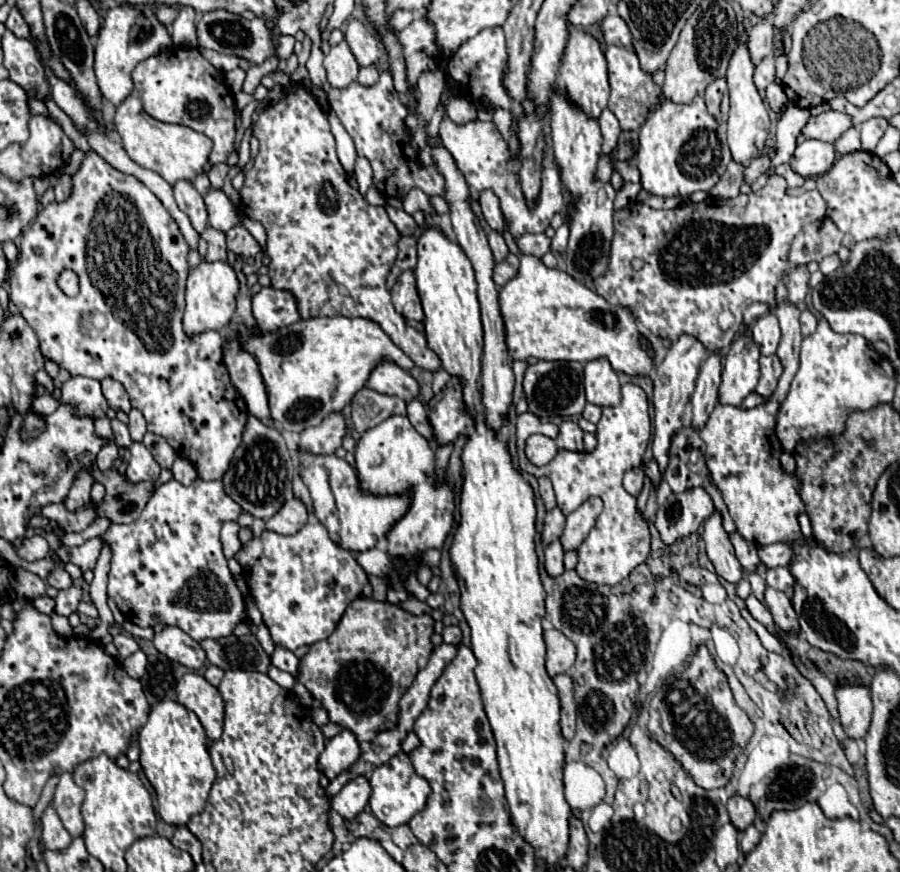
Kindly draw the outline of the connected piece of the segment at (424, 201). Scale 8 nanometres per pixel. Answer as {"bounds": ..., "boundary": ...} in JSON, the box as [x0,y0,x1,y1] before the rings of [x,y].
{"bounds":[402,189,436,215],"boundary":[[[412,189],[404,199],[402,199],[402,203],[404,203],[404,211],[406,213],[414,213],[414,211],[424,211],[424,213],[430,213],[430,215],[436,215],[436,209],[432,207],[432,203],[430,203],[430,197],[422,191],[422,189]]]}

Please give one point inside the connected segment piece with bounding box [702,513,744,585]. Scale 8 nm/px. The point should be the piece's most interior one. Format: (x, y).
(720, 551)

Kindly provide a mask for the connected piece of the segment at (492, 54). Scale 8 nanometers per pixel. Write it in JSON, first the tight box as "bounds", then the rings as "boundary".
{"bounds":[448,27,510,109],"boundary":[[[500,27],[482,29],[476,37],[462,43],[448,65],[448,77],[458,83],[460,91],[466,91],[466,99],[484,107],[510,109],[510,97],[502,87],[502,73],[506,69],[506,41]]]}

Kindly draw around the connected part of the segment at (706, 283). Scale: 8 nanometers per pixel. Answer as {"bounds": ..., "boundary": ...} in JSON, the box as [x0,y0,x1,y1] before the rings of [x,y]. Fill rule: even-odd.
{"bounds":[594,175,828,351],"boundary":[[[770,175],[764,189],[748,195],[742,193],[734,199],[718,201],[710,197],[702,203],[688,203],[668,211],[658,211],[644,203],[630,203],[622,211],[614,213],[614,239],[608,269],[604,275],[594,279],[596,293],[610,303],[630,307],[640,325],[660,339],[674,341],[682,333],[690,333],[698,337],[708,351],[728,349],[742,325],[746,307],[756,301],[766,301],[774,307],[774,287],[786,273],[786,255],[798,229],[808,221],[826,217],[828,205],[816,189],[800,195],[788,195],[786,191],[786,179],[782,175]],[[632,259],[642,259],[644,269],[634,271]],[[722,311],[730,311],[734,315],[734,325],[728,331],[722,331],[718,325],[718,315]]]}

